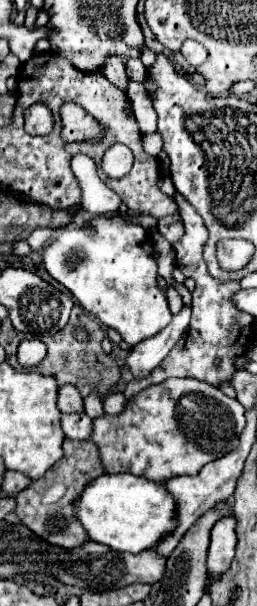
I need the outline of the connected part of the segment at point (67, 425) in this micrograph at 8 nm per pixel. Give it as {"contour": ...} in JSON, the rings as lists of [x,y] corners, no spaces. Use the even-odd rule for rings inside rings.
{"contour":[[[62,414],[62,428],[70,440],[90,440],[92,420],[86,414]]]}

